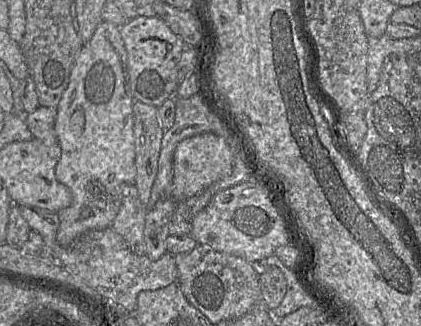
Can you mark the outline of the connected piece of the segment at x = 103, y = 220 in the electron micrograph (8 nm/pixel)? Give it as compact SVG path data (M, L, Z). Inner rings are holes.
M106 21L98 25L90 41L82 46L71 69L69 84L56 108L55 133L61 157L55 167L55 177L70 189L73 196L71 205L57 212L60 224L56 239L62 246L71 246L88 231L110 228L122 203L122 184L135 183L135 99L120 27Z

